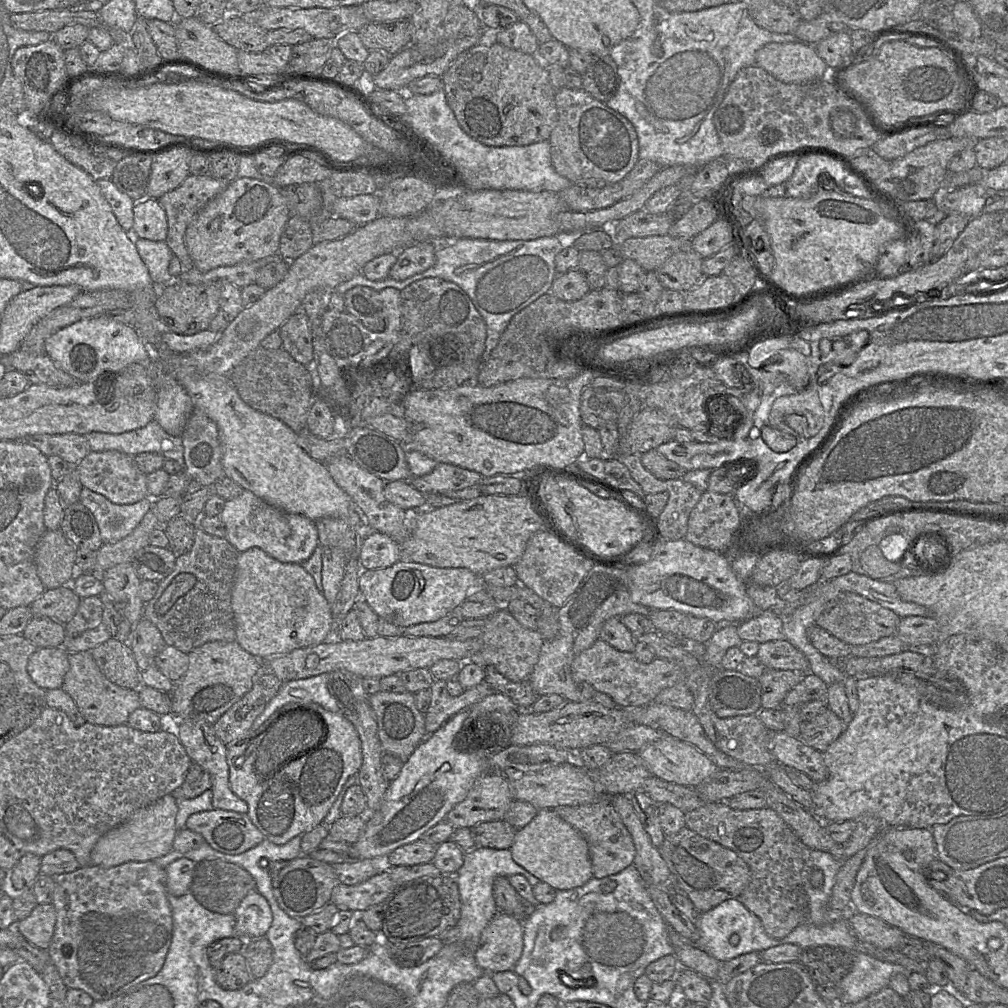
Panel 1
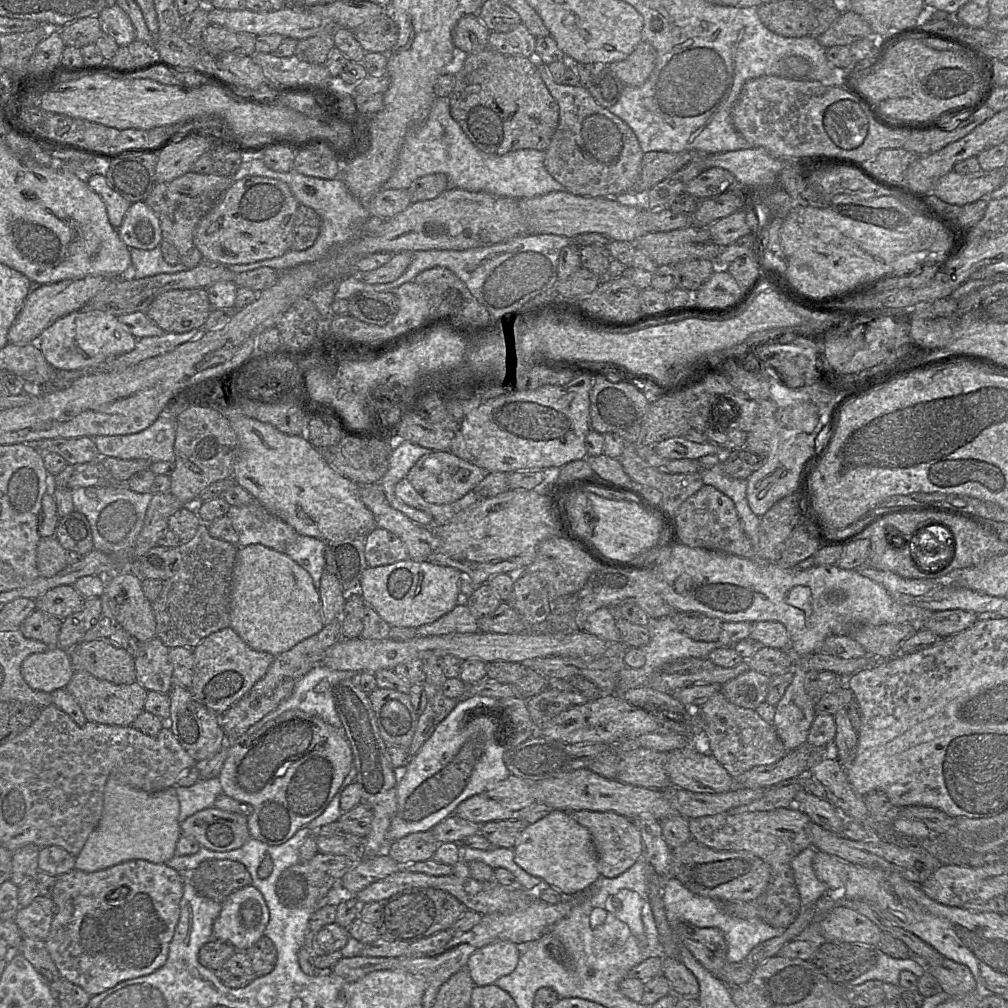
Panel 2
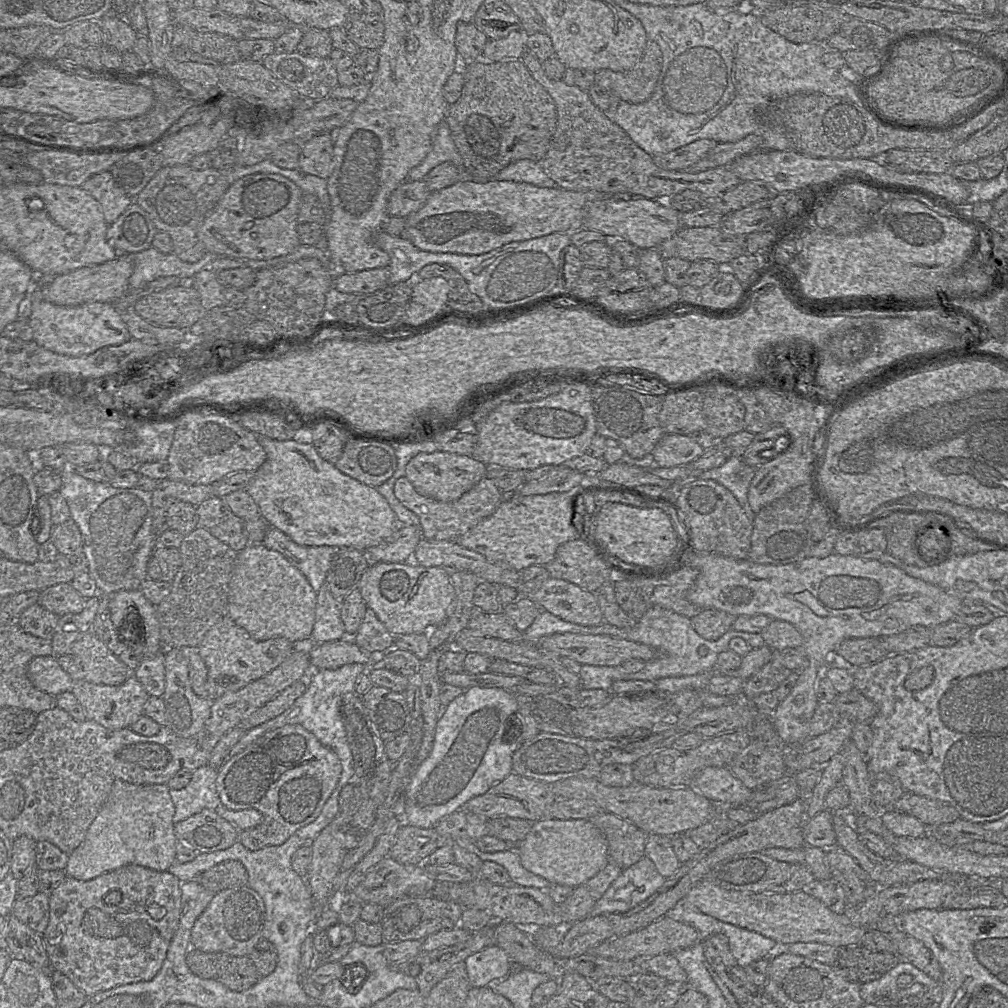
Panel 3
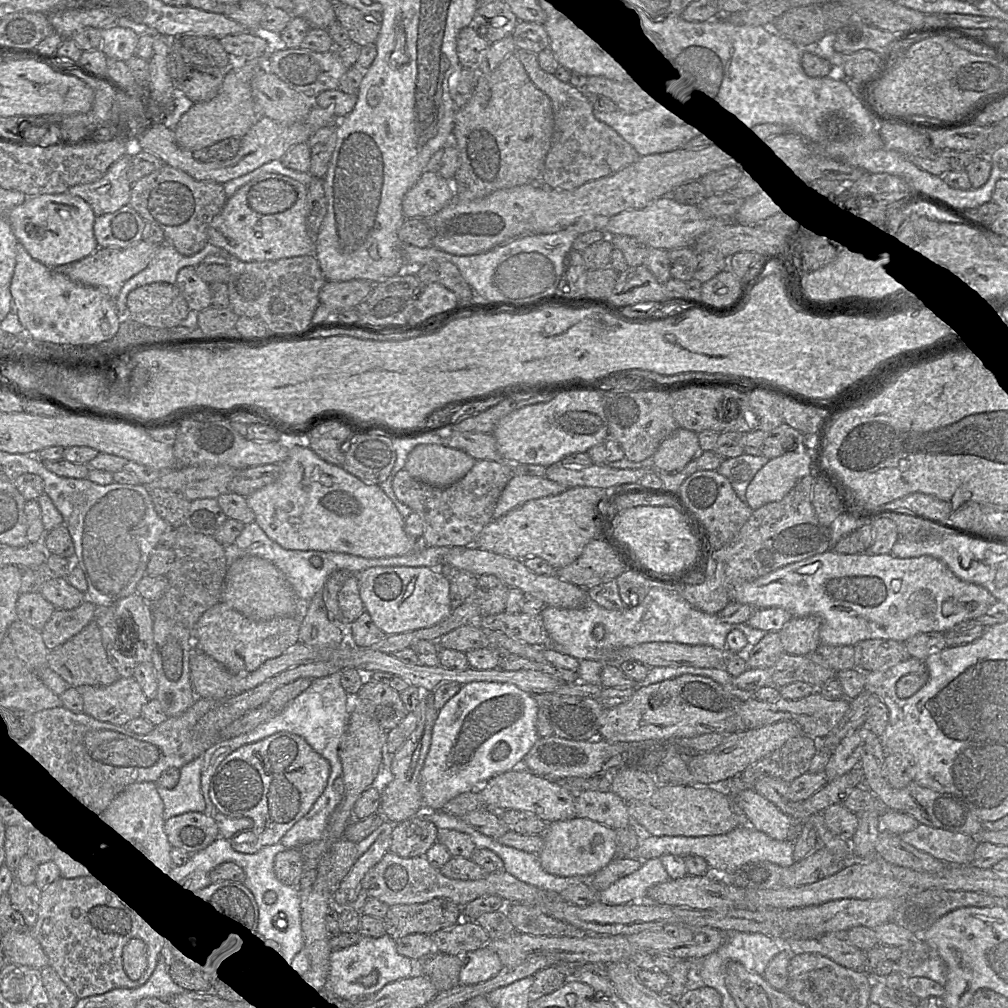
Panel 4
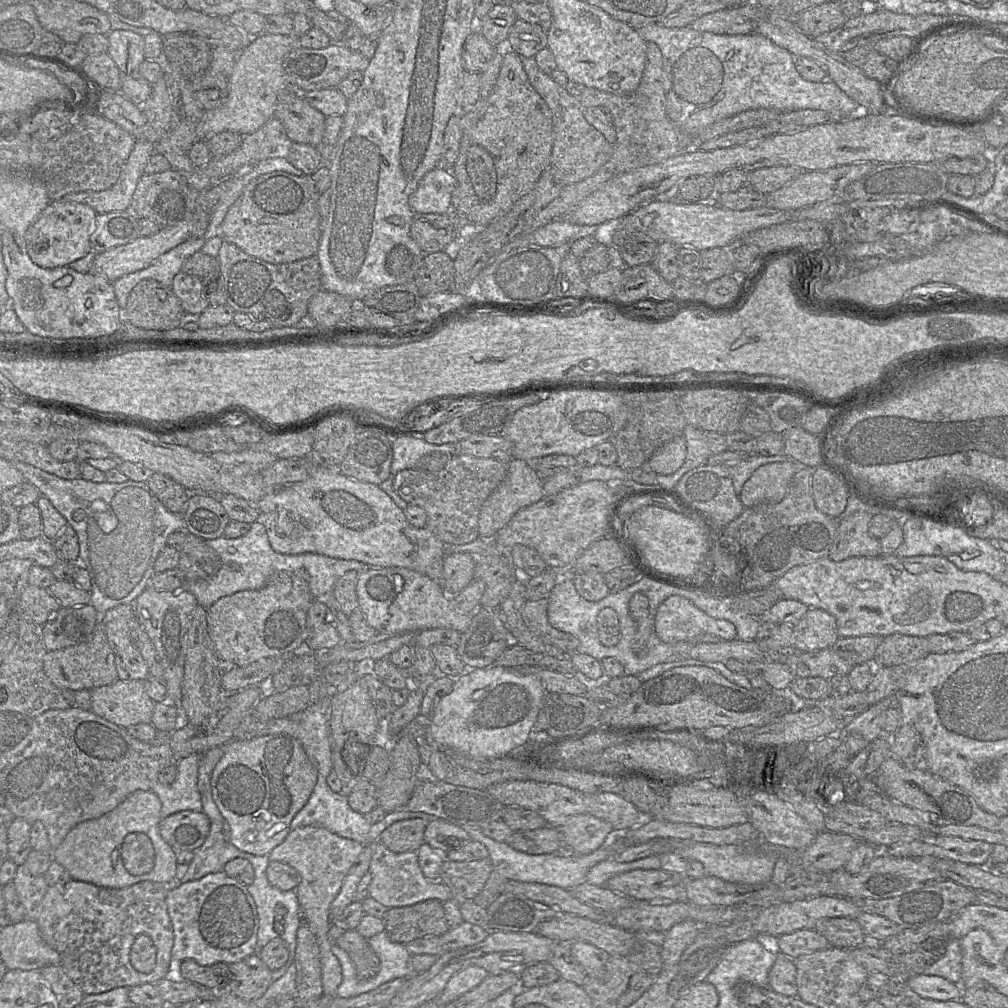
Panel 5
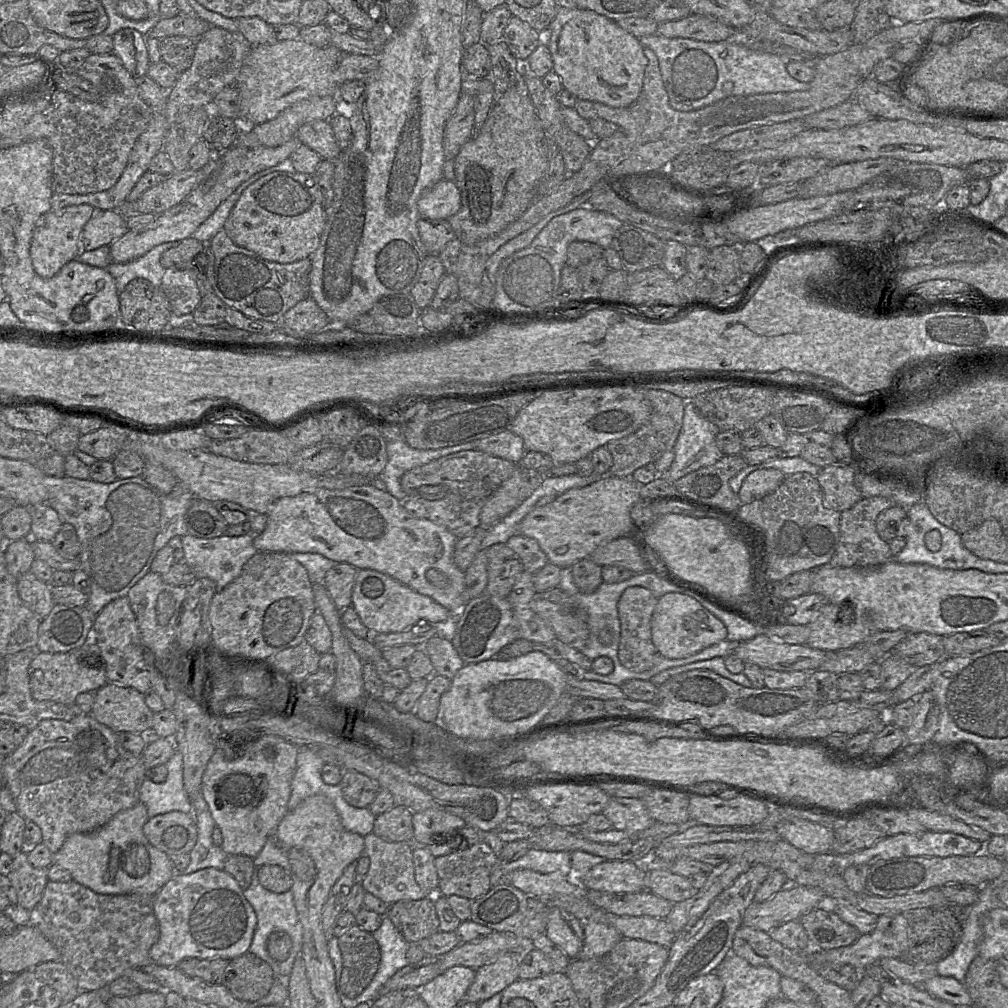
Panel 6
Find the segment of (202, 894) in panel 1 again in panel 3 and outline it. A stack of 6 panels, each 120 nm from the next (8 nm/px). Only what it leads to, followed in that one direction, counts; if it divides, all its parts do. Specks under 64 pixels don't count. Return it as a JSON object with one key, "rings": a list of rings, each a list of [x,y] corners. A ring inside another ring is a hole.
{"rings":[[[226,860],[201,873],[196,879],[205,889],[217,893],[236,886],[247,885],[248,873],[237,860]]]}

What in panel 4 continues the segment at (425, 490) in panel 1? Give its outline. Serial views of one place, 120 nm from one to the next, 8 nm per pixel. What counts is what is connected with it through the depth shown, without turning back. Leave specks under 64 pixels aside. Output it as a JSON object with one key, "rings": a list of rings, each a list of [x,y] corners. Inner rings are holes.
{"rings":[[[439,444],[418,445],[408,455],[404,469],[422,483],[446,488],[462,479],[475,462],[462,450]]]}

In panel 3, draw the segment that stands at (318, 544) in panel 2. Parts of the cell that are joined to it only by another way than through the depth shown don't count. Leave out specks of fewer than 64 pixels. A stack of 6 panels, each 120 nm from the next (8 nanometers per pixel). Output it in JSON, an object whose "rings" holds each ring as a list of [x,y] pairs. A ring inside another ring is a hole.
{"rings":[[[269,527],[262,544],[286,557],[306,577],[317,593],[326,582],[331,560],[337,547],[301,546],[277,528]]]}

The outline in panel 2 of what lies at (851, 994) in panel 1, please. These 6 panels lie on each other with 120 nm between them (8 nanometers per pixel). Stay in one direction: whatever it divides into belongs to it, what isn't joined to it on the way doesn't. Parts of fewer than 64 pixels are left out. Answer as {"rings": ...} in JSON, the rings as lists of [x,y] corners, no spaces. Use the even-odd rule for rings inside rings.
{"rings":[[[880,952],[875,966],[851,980],[849,984],[858,986],[868,981],[881,981],[899,985],[900,973],[904,970],[914,973],[918,978],[926,972],[923,963],[914,955],[905,959],[895,959]]]}

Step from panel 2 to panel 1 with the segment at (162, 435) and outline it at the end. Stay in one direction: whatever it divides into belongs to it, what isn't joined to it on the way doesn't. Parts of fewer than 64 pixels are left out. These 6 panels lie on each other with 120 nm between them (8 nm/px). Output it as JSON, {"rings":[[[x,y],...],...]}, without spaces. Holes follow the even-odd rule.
{"rings":[[[155,419],[136,430],[121,434],[91,432],[86,435],[86,438],[91,451],[116,450],[130,456],[143,452],[157,453],[166,459],[175,460],[184,467],[181,436],[170,435]]]}

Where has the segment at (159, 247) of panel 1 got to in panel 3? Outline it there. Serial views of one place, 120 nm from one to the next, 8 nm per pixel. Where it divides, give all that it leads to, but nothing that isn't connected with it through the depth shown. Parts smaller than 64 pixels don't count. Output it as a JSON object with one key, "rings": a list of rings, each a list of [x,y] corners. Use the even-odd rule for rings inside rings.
{"rings":[[[151,246],[141,252],[130,254],[134,264],[134,270],[128,280],[128,287],[136,289],[145,286],[149,282],[164,276],[176,276],[183,281],[190,281],[200,270],[219,258],[229,258],[206,252],[204,257],[197,262],[182,261],[174,252],[162,253]]]}

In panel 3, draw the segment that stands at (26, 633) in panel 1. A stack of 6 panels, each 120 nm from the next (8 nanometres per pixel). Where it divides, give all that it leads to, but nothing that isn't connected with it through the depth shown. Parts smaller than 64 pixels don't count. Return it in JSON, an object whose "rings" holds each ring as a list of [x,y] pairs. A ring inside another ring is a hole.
{"rings":[[[35,603],[21,613],[17,623],[25,632],[51,641],[58,619],[58,615]]]}

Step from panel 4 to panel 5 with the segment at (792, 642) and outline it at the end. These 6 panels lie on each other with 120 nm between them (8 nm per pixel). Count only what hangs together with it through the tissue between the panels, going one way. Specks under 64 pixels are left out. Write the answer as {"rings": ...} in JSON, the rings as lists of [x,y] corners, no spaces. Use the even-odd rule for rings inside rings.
{"rings":[[[815,608],[793,625],[792,651],[811,652],[831,648],[839,639],[834,616]]]}

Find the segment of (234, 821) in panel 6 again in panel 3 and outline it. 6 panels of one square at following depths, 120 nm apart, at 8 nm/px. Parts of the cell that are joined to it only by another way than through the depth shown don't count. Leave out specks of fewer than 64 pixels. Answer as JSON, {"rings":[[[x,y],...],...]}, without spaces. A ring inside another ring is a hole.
{"rings":[[[287,724],[268,731],[249,744],[243,751],[230,756],[218,769],[216,789],[221,804],[231,810],[255,809],[261,813],[261,822],[253,828],[240,831],[238,841],[251,851],[284,843],[299,828],[313,822],[335,789],[342,771],[339,758],[330,748],[300,724]]]}

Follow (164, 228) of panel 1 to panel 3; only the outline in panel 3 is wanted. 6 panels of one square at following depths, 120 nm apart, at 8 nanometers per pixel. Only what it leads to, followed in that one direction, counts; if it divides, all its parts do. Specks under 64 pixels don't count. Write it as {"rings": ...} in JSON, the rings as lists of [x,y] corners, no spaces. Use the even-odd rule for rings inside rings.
{"rings":[[[132,200],[117,220],[108,225],[106,239],[117,252],[133,254],[151,247],[157,230],[149,214]]]}

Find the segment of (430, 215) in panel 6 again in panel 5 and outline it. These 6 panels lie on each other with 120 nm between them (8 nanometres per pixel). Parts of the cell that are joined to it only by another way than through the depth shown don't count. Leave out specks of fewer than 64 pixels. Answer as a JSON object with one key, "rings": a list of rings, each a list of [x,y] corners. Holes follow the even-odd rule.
{"rings":[[[438,167],[427,172],[409,196],[415,214],[449,214],[456,178],[451,170]]]}

